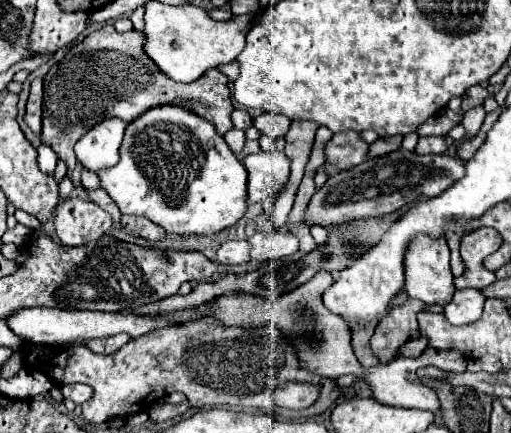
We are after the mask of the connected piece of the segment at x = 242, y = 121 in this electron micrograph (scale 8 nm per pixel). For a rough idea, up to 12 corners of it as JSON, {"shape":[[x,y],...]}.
{"shape":[[235,109],[231,113],[233,127],[247,129],[253,125],[249,113]]}

